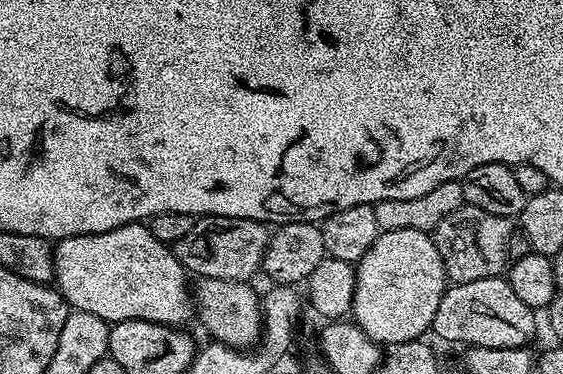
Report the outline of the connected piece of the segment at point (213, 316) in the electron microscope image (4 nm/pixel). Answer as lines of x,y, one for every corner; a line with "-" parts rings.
198,278
192,286
192,306
196,311
196,322
203,326
215,342
226,346
234,346
238,350
248,350
257,347
264,329
262,316
262,298
253,290
250,282
236,280
216,280
215,278

